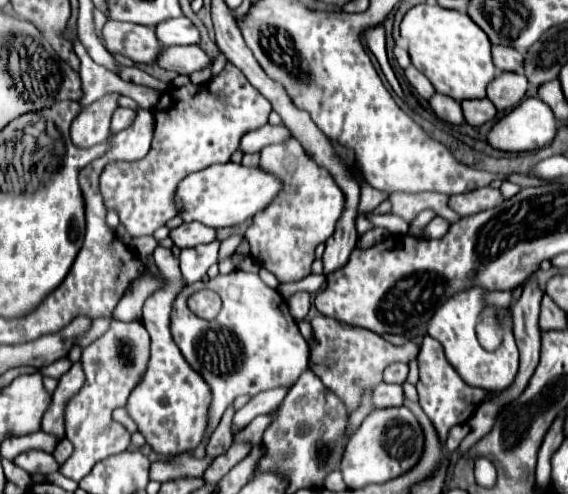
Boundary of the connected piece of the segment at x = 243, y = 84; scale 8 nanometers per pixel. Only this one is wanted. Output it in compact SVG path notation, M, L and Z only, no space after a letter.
M228 61L226 67L212 81L208 81L204 85L188 83L182 87L168 87L160 95L160 99L152 111L154 111L156 127L154 127L154 139L152 139L150 153L144 159L134 161L134 163L112 163L110 167L104 167L104 171L100 175L100 193L106 203L106 209L108 211L114 209L118 213L120 223L124 225L124 229L128 231L130 237L152 235L168 219L176 217L176 213L178 213L178 207L174 201L176 185L188 173L206 169L214 163L228 163L232 153L238 149L242 135L246 135L246 131L254 131L268 123L272 105L268 103L266 97L262 97L248 83L248 79L242 75L242 71L238 71L238 67L234 67Z

